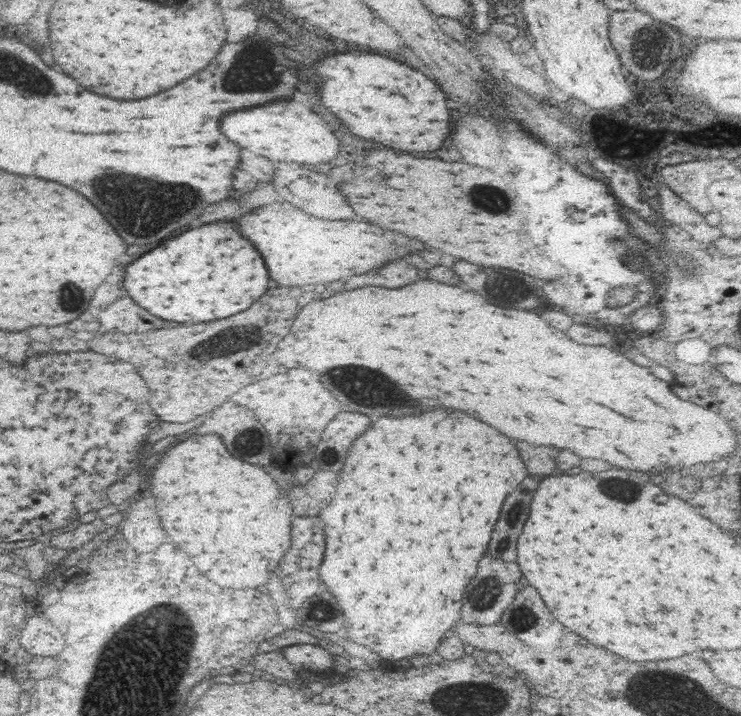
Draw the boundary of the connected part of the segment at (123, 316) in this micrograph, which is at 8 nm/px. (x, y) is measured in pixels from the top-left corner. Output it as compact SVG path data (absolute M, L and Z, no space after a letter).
M120 298L114 306L108 306L104 322L106 322L104 324L106 330L118 330L118 332L145 333L168 326L168 322L152 316L150 312L144 312L130 298Z

